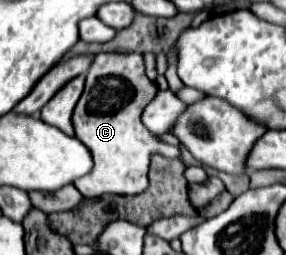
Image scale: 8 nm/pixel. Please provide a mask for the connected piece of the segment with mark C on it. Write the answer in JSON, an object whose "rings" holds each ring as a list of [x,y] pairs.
{"rings":[[[99,52],[89,68],[85,90],[73,112],[75,136],[93,154],[93,170],[73,184],[83,198],[99,198],[103,194],[141,194],[147,188],[147,170],[153,154],[165,158],[181,158],[181,148],[163,142],[141,124],[141,112],[157,96],[157,84],[145,76],[143,54]]]}

